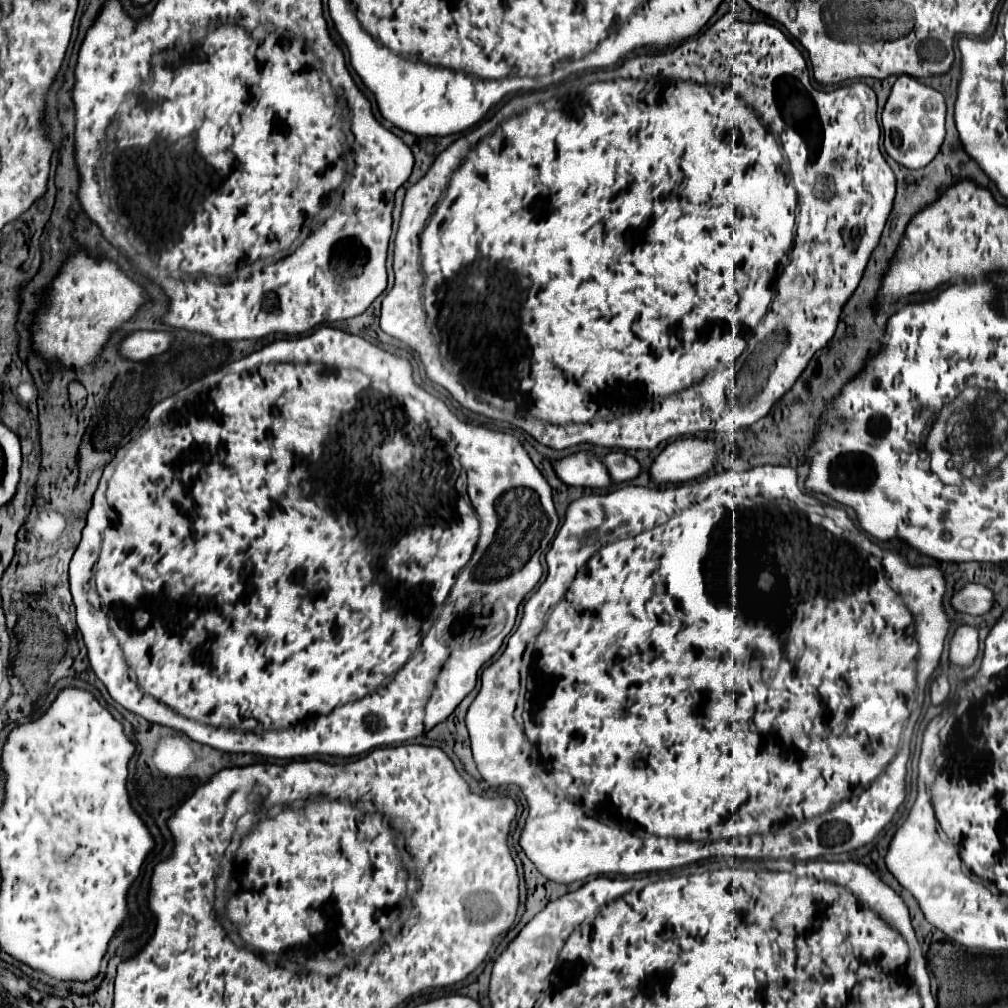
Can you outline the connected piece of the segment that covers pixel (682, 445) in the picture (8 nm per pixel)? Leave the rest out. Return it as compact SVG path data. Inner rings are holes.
M677 439L669 443L649 467L649 477L655 485L685 483L701 477L715 465L721 445L705 439Z

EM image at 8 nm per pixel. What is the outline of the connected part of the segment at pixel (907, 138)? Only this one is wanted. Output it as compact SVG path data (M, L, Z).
M899 75L885 103L881 125L883 125L883 137L885 137L883 145L887 155L907 169L921 169L927 163L931 163L945 137L943 95L909 75Z

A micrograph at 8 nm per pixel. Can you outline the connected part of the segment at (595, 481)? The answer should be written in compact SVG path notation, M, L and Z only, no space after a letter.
M579 451L575 455L553 461L553 467L559 479L573 487L609 487L611 485L611 477L609 473L605 473L605 465L601 465L601 457L589 451Z

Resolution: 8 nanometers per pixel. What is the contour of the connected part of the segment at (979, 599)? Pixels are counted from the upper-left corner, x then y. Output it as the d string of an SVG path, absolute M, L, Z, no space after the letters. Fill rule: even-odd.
M967 583L951 597L951 607L967 615L983 615L993 607L993 593L977 583Z

